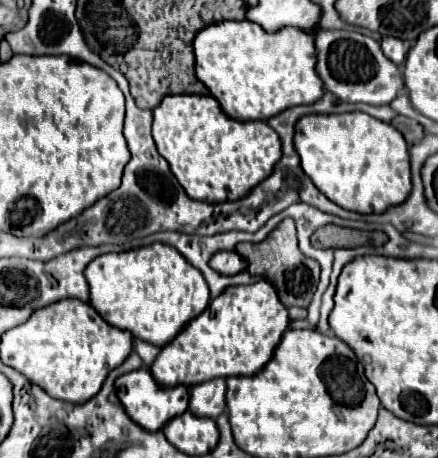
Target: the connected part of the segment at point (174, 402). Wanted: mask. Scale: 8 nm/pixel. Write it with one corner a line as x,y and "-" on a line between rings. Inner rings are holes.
137,369
127,375
121,375
115,381
115,391
119,401
123,403
127,415
135,419
141,427
147,427
147,431
161,431
175,415
181,415
187,411
189,403
189,389
187,387
163,387
153,379
153,375
147,369

